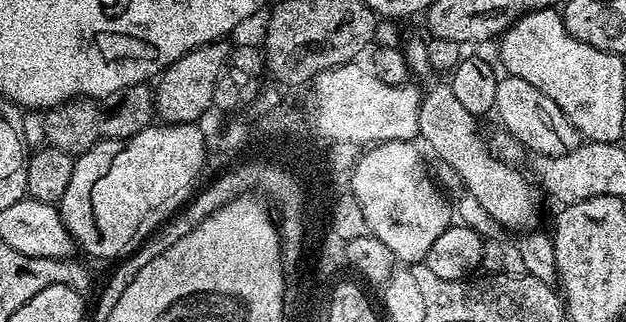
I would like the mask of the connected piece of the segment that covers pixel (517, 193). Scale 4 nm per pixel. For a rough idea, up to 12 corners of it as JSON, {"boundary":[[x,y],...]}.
{"boundary":[[448,81],[417,132],[506,231],[538,225],[534,183],[500,162]]}

